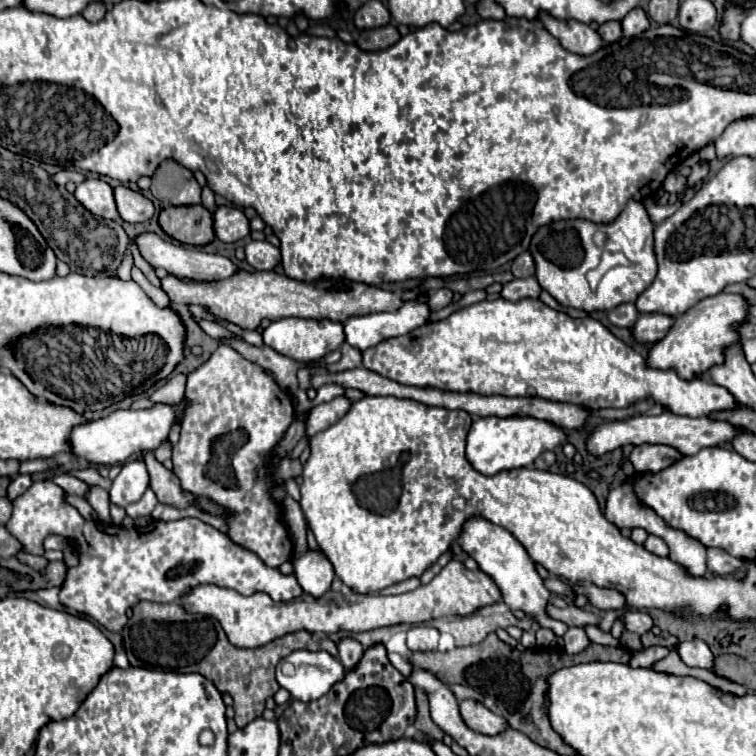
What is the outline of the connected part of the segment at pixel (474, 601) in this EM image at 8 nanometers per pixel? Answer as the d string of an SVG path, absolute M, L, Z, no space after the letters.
M449 561L441 573L427 585L419 585L415 591L407 591L403 595L359 595L359 593L335 593L327 591L323 597L314 598L304 593L289 603L277 603L267 593L255 593L251 597L239 595L237 591L217 587L217 585L199 585L193 587L187 595L179 599L181 607L191 613L201 613L217 619L227 633L227 639L241 649L263 647L287 633L295 631L321 631L321 633L361 633L397 623L425 623L431 619L439 619L451 613L471 615L475 609L501 601L501 593L491 577L487 577L481 569L469 571L461 561Z

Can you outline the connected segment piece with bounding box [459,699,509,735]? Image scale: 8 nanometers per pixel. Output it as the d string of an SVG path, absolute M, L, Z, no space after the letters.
M471 699L461 701L459 709L461 709L461 717L467 723L467 727L477 731L477 733L497 735L497 733L501 733L501 731L505 731L509 727L503 717L495 715L493 711L489 711L487 707L483 707L477 701L471 701Z

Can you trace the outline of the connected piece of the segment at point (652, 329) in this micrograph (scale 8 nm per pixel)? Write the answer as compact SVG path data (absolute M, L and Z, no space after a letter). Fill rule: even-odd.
M659 313L639 315L639 319L635 321L635 327L631 329L631 337L639 345L657 343L659 339L663 339L663 335L667 335L671 323L673 323L673 317L667 317L667 315L659 315Z

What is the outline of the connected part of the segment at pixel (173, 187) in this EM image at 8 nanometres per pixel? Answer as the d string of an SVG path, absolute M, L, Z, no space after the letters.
M163 161L151 177L151 193L165 205L201 203L201 187L193 173L175 161Z

